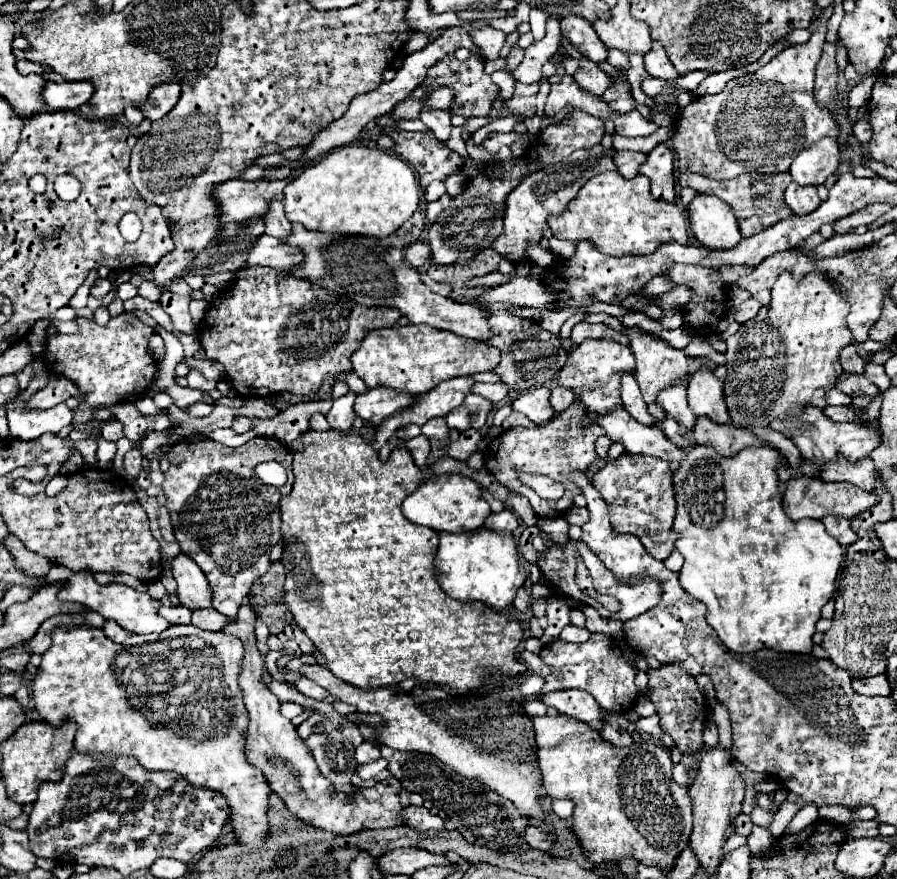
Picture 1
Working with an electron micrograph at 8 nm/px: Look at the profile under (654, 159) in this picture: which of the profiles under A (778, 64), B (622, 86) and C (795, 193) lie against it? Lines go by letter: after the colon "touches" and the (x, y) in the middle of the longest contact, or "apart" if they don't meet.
A: touches (673, 153)
B: apart
C: apart

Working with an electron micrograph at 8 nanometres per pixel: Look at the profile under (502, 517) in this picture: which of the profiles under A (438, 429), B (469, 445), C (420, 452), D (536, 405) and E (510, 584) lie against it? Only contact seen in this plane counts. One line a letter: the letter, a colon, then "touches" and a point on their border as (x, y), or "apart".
A: apart
B: apart
C: apart
D: apart
E: touches (498, 531)

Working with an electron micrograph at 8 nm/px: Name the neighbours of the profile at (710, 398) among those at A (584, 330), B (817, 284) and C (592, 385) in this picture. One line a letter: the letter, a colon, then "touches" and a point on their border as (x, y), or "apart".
A: apart
B: touches (725, 402)
C: apart

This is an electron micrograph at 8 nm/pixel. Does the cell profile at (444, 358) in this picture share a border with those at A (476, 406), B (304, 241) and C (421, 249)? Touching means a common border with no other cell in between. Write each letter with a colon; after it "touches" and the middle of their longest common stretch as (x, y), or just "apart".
A: apart
B: touches (447, 330)
C: apart

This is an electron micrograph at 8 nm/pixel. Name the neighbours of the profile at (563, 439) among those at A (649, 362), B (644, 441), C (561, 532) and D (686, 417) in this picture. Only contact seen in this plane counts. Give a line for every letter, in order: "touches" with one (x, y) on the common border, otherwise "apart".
A: apart
B: touches (589, 424)
C: touches (550, 517)
D: apart

